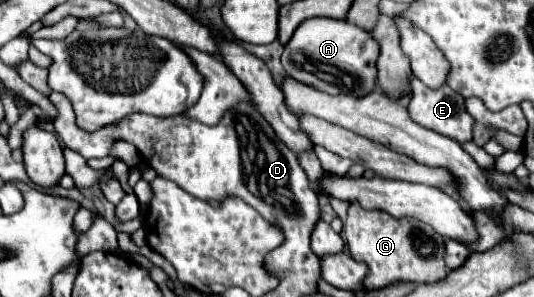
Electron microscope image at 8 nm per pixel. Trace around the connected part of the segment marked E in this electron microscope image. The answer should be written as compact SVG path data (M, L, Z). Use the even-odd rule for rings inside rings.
M411 81L411 101L409 101L409 115L413 121L419 121L419 125L437 131L445 137L455 139L457 143L465 143L473 139L473 117L465 113L465 97L453 91L447 84L440 89L429 89L427 85L421 85L421 81Z

